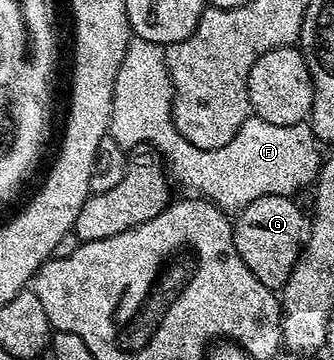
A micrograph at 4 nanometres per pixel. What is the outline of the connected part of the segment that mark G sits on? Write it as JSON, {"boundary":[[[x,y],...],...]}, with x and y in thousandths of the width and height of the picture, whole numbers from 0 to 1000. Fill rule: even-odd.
{"boundary":[[[784,544],[719,578],[698,611],[698,683],[710,683],[722,728],[746,739],[746,761],[757,761],[769,783],[814,806],[841,806],[859,792],[913,667],[913,600],[907,611],[907,589],[883,561],[865,544]]]}

